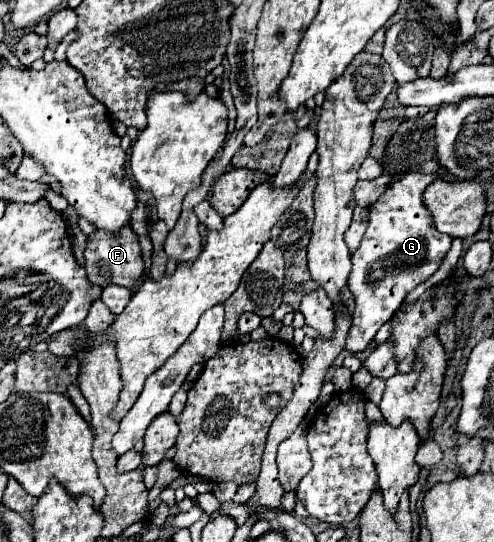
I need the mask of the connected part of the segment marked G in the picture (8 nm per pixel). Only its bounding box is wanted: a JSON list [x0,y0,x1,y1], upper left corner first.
[346,171,452,353]

